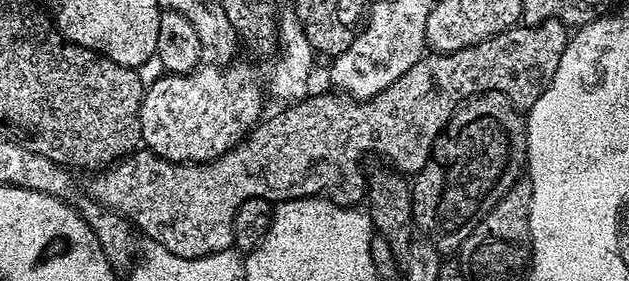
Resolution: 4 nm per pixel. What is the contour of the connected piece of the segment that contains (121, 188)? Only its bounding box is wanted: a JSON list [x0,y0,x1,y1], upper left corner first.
[88,19,570,259]

